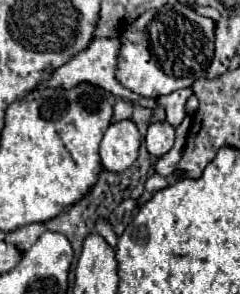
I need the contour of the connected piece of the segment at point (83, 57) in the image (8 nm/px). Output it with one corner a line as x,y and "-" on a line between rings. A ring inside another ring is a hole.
95,38
87,50
79,52
73,60
69,60
67,64
63,64
59,70
53,72
53,76
39,84
39,88
45,88
45,86
51,86
51,88
57,88
57,86
63,86
63,88
73,88
81,82
89,82
89,84
95,84
123,100
141,100
137,94
133,94
131,90
127,90
115,76
115,70
117,70
117,58
119,58
119,46
121,46
121,38

